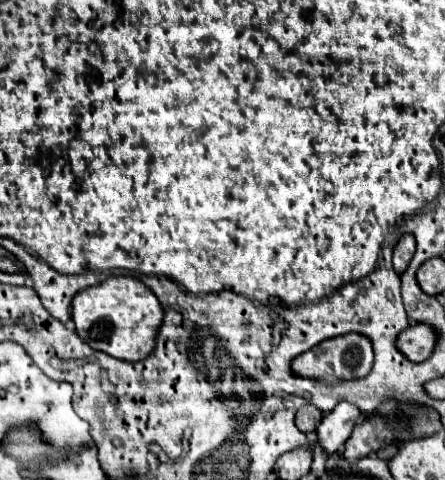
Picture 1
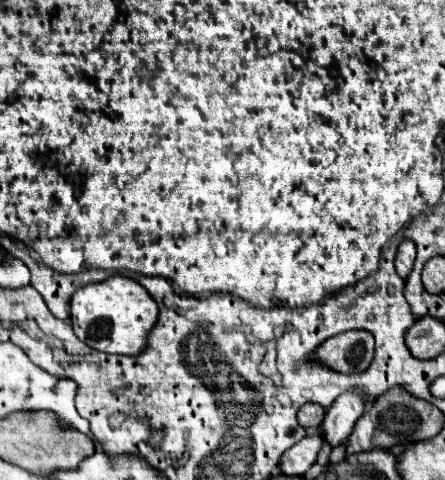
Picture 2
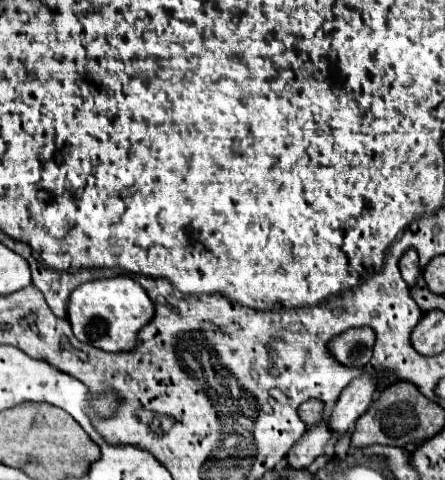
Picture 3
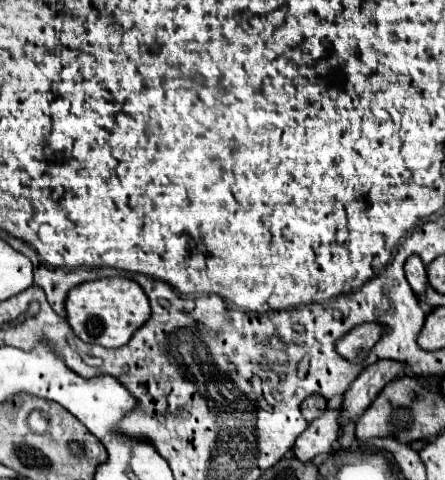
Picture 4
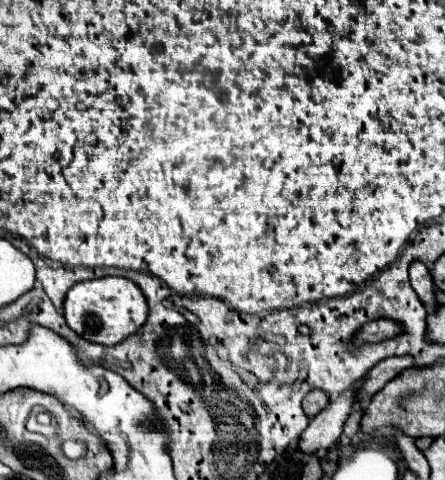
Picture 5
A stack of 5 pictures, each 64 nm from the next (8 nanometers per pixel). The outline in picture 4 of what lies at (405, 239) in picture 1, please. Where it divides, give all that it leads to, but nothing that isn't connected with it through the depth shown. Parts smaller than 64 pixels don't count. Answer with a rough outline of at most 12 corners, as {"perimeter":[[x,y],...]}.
{"perimeter":[[414,254],[404,264],[404,274],[416,294],[424,292],[426,268]]}

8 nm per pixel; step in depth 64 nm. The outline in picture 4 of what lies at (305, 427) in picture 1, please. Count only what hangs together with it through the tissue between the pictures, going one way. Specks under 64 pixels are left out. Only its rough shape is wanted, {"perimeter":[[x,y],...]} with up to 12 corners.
{"perimeter":[[310,396],[302,402],[300,412],[308,422],[322,416],[326,400]]}

